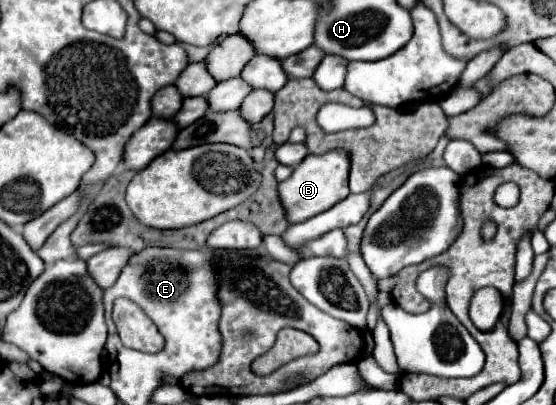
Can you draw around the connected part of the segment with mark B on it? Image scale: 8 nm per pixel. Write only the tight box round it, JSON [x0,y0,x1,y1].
[278,148,350,224]

